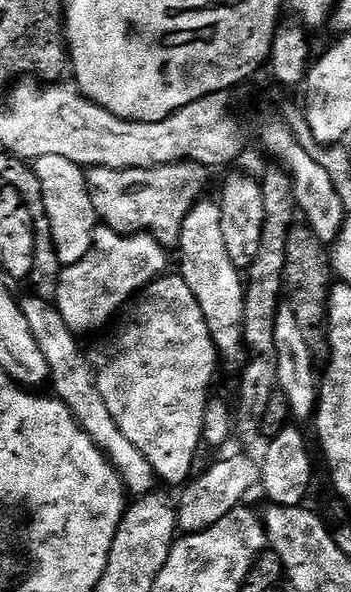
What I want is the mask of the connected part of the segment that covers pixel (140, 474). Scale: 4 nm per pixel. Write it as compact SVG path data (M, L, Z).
M34 296L20 299L21 311L27 318L27 325L31 328L31 336L35 336L35 344L39 344L39 352L43 352L43 360L47 360L49 369L49 382L53 386L52 393L71 412L71 416L87 432L87 436L105 454L109 463L115 468L115 472L121 478L126 491L133 496L154 493L155 475L147 456L123 436L119 424L115 424L115 416L107 408L103 401L103 395L99 392L97 383L97 371L90 359L85 358L81 351L78 335L63 324L63 316L58 312L56 305Z

